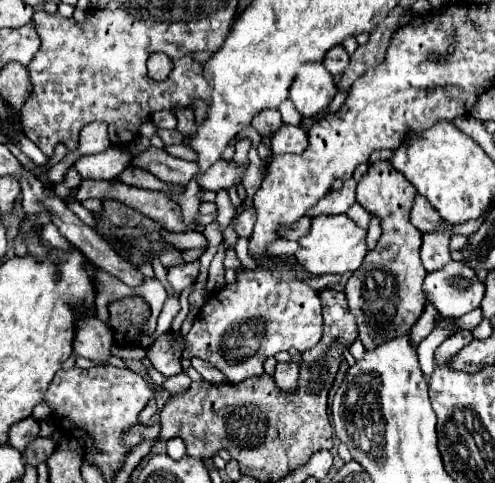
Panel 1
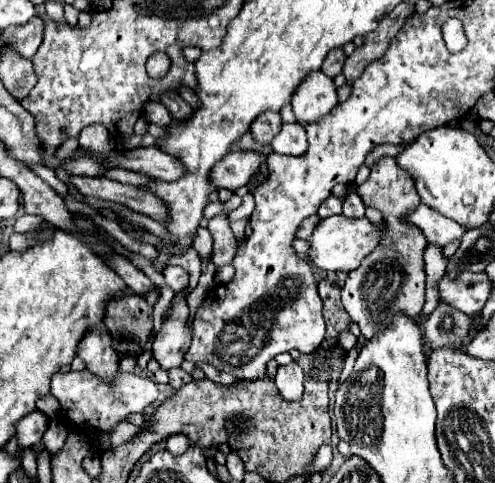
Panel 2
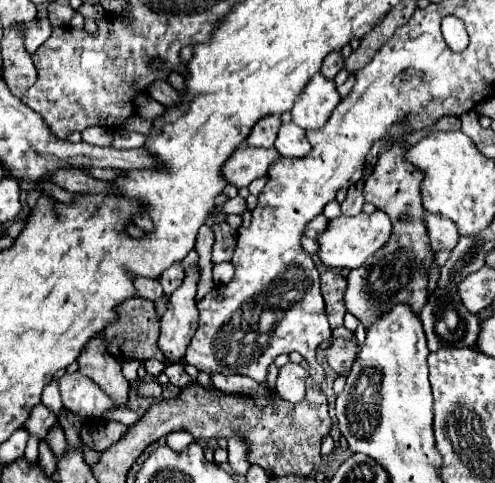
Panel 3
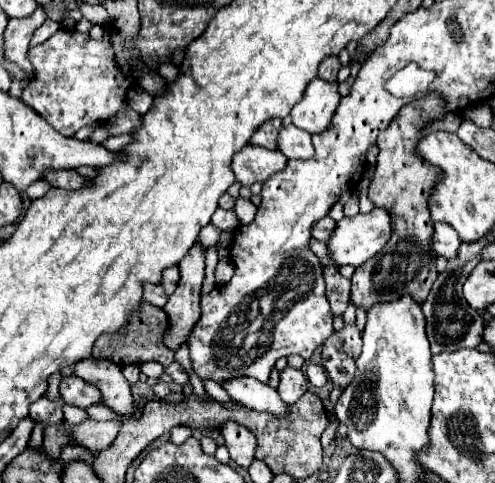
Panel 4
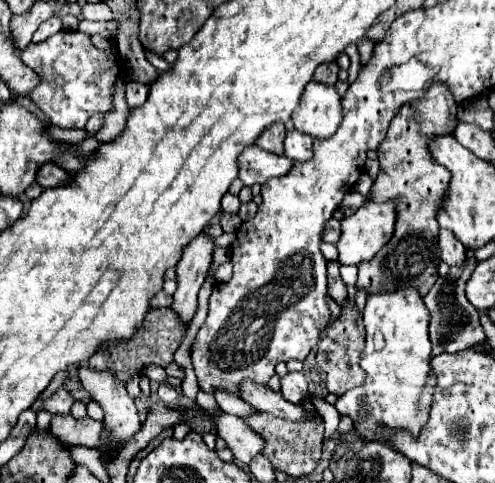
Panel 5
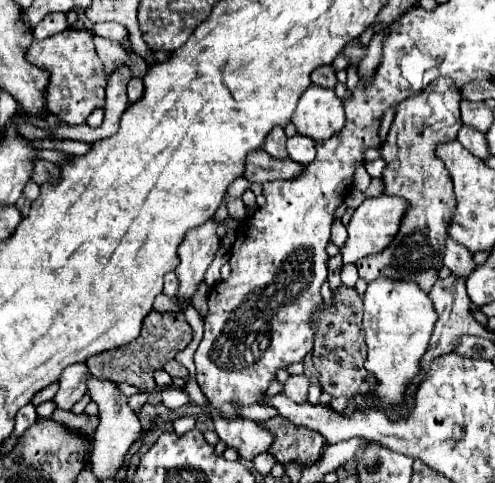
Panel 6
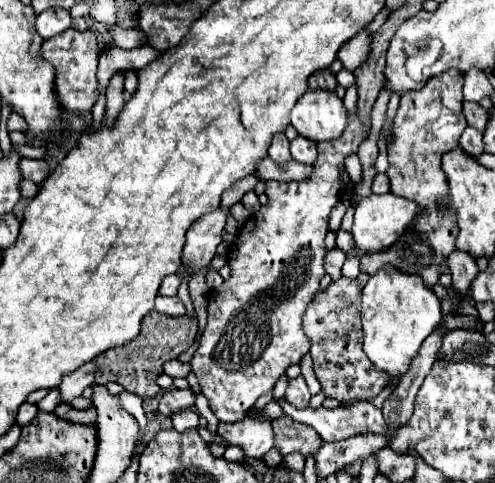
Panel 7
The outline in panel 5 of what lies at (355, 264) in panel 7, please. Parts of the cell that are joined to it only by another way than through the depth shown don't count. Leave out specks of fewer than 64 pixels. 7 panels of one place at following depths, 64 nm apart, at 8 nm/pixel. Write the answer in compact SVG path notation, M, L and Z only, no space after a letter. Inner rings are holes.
M341 265L340 268L340 276L344 283L346 284L346 287L348 288L348 299L351 303L354 302L356 298L356 280L358 275L358 269L357 266L353 265Z

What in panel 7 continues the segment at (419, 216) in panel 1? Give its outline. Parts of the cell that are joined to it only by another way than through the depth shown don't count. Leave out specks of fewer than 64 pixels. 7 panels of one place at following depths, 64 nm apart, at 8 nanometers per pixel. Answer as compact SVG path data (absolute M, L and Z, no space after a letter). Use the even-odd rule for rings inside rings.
M454 250L452 256L448 256L448 268L450 268L450 274L452 274L452 286L458 292L466 294L468 288L470 288L470 282L474 280L474 276L478 272L474 258L468 256L468 252Z

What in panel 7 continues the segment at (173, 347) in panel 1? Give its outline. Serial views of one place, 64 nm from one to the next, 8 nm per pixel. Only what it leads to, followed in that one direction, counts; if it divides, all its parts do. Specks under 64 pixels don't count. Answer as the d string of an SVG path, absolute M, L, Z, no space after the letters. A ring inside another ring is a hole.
M216 208L190 226L190 230L186 232L186 244L182 248L182 264L188 268L188 276L206 268L216 256L216 248L222 242L224 224L226 212Z

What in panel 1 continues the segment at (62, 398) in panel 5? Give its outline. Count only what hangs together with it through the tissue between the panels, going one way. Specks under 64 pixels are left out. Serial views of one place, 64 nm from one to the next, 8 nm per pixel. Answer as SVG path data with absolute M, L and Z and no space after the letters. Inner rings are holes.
M24 418L18 424L12 426L10 436L8 436L8 444L12 444L18 452L24 452L24 448L38 438L38 422L34 418Z

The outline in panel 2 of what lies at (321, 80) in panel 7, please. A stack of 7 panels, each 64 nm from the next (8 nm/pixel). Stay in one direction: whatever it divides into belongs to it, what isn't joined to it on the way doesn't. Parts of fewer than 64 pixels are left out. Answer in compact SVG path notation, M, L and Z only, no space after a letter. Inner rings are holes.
M334 48L332 52L328 52L328 56L324 58L324 64L322 64L322 72L330 78L334 78L336 74L342 72L342 64L346 60L346 54L342 52L342 48Z

